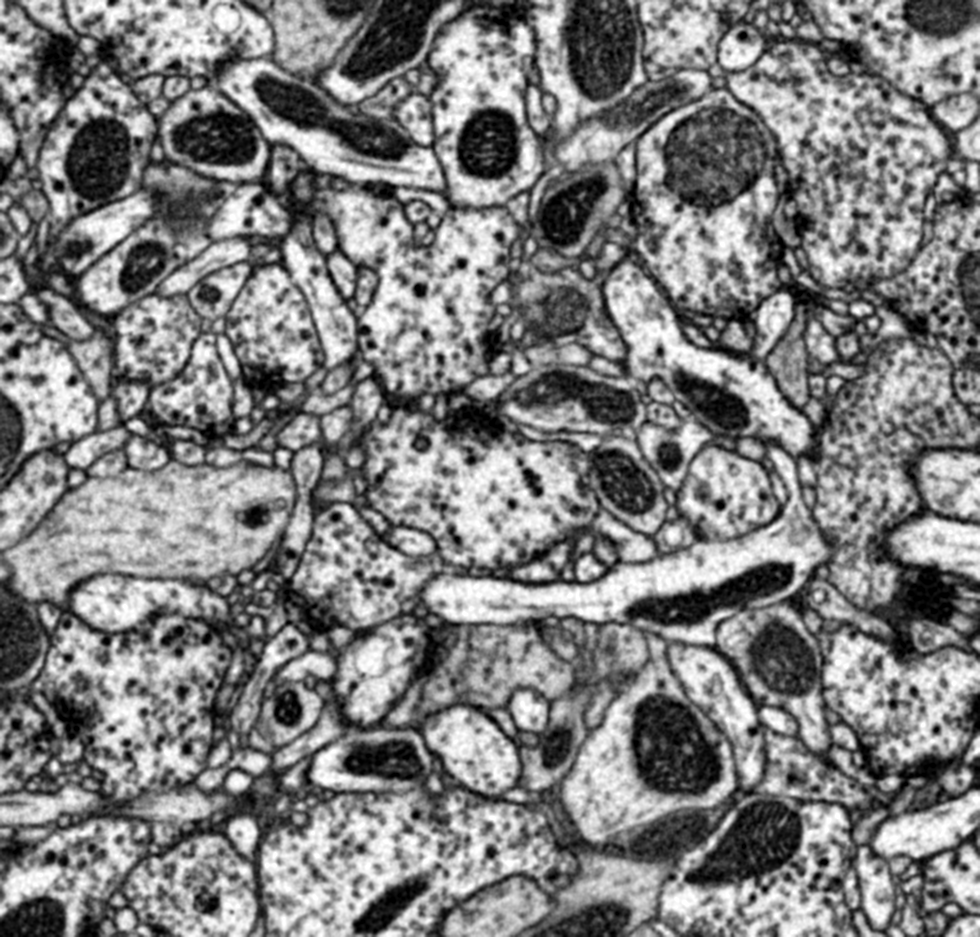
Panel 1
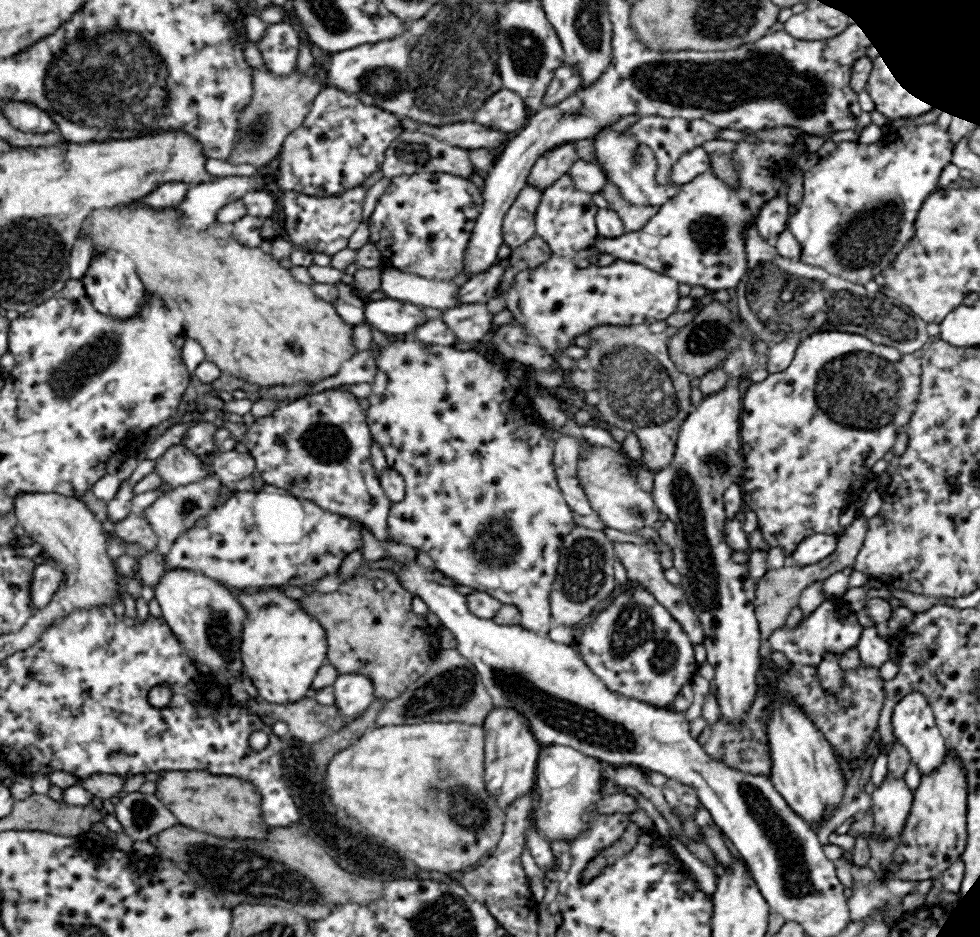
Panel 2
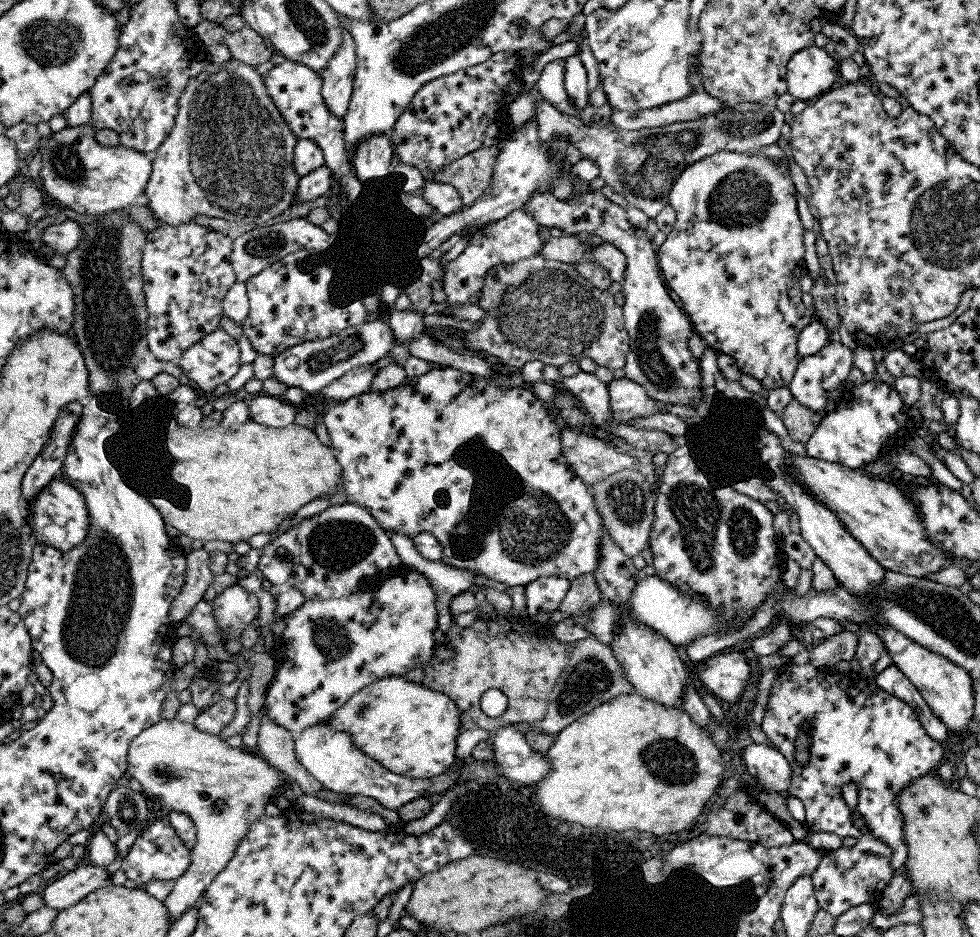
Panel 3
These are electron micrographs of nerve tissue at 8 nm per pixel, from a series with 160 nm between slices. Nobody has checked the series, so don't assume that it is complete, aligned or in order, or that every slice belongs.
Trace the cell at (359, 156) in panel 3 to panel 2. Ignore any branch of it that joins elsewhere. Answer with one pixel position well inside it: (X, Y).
(551, 166)

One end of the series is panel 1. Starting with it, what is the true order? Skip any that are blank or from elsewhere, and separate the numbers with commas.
1, 2, 3

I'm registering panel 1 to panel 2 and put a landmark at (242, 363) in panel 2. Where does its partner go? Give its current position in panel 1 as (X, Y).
(237, 561)

